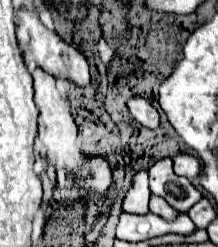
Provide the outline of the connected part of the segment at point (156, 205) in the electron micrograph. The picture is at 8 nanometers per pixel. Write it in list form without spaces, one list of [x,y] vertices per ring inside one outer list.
[[[151,196],[151,204],[149,204],[149,208],[151,208],[153,214],[159,214],[159,216],[165,218],[165,220],[177,218],[177,210],[173,210],[173,208],[171,208],[163,198],[159,198],[159,196]]]

